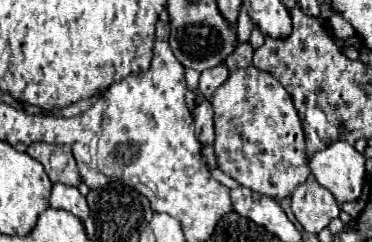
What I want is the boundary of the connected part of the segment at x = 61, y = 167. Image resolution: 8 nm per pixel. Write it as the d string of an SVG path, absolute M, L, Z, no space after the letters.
M34 142L28 146L26 152L44 166L44 170L52 182L62 182L68 186L78 186L82 182L74 156L72 156L72 150L68 146Z

